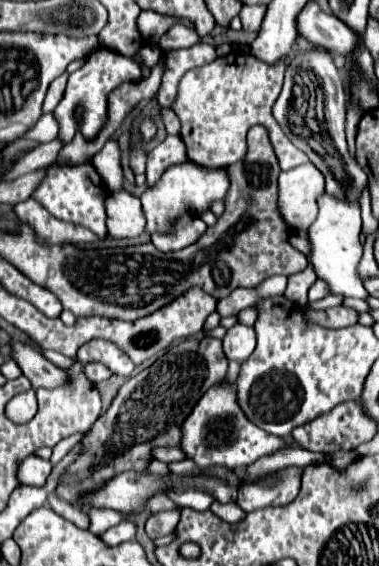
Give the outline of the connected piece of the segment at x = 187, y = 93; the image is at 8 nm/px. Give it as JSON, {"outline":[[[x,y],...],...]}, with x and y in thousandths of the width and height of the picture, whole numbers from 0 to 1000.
{"outline":[[[789,67],[773,81],[773,92],[741,102],[731,113],[710,117],[657,95],[609,92],[588,102],[567,102],[557,113],[530,120],[504,120],[472,145],[467,173],[456,180],[456,198],[478,212],[478,244],[493,258],[493,276],[504,286],[520,286],[541,297],[594,297],[646,279],[652,269],[652,230],[657,223],[689,219],[710,233],[715,258],[726,261],[736,297],[768,300],[778,293],[805,290],[815,279],[773,258],[773,251],[747,237],[731,223],[715,187],[741,163],[741,145],[752,131],[752,117],[789,88],[831,85],[805,67]]]}

